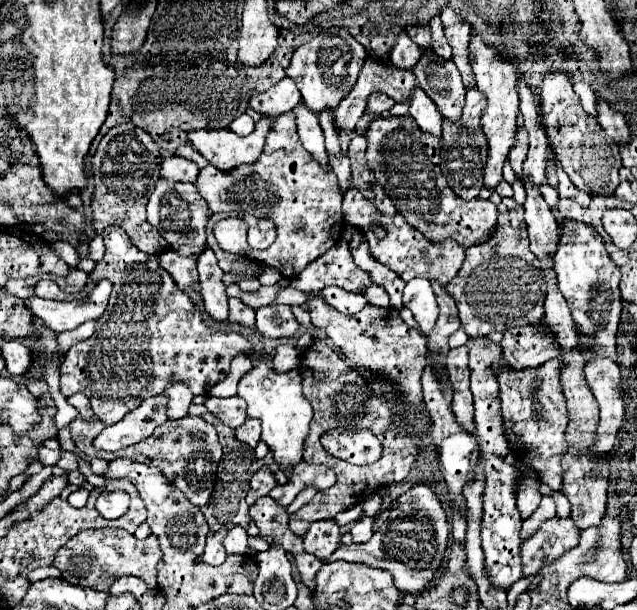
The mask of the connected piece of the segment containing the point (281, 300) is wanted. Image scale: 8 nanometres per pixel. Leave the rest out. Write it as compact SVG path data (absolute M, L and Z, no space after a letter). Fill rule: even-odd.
M286 286L286 288L282 288L282 290L276 294L274 302L276 302L276 304L288 304L288 306L294 306L294 304L304 304L304 302L308 302L308 296L306 296L304 292L294 290L292 286Z

